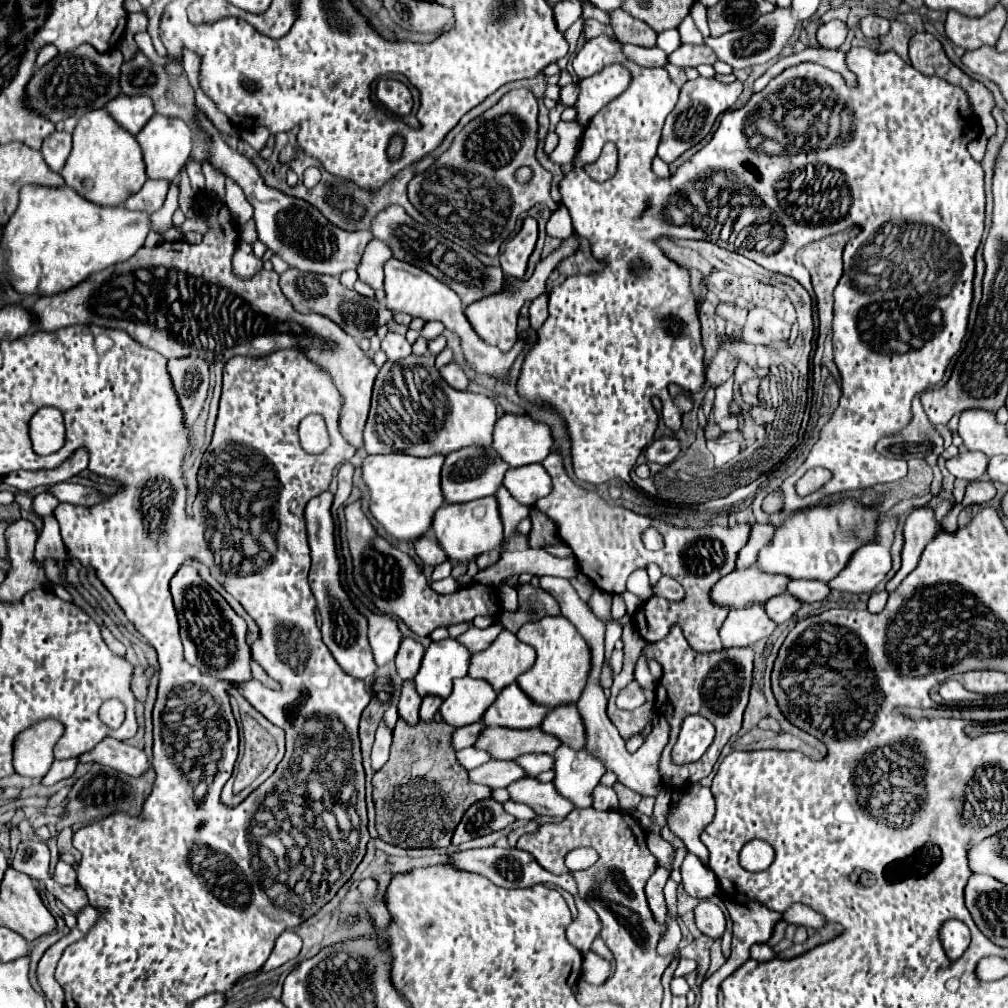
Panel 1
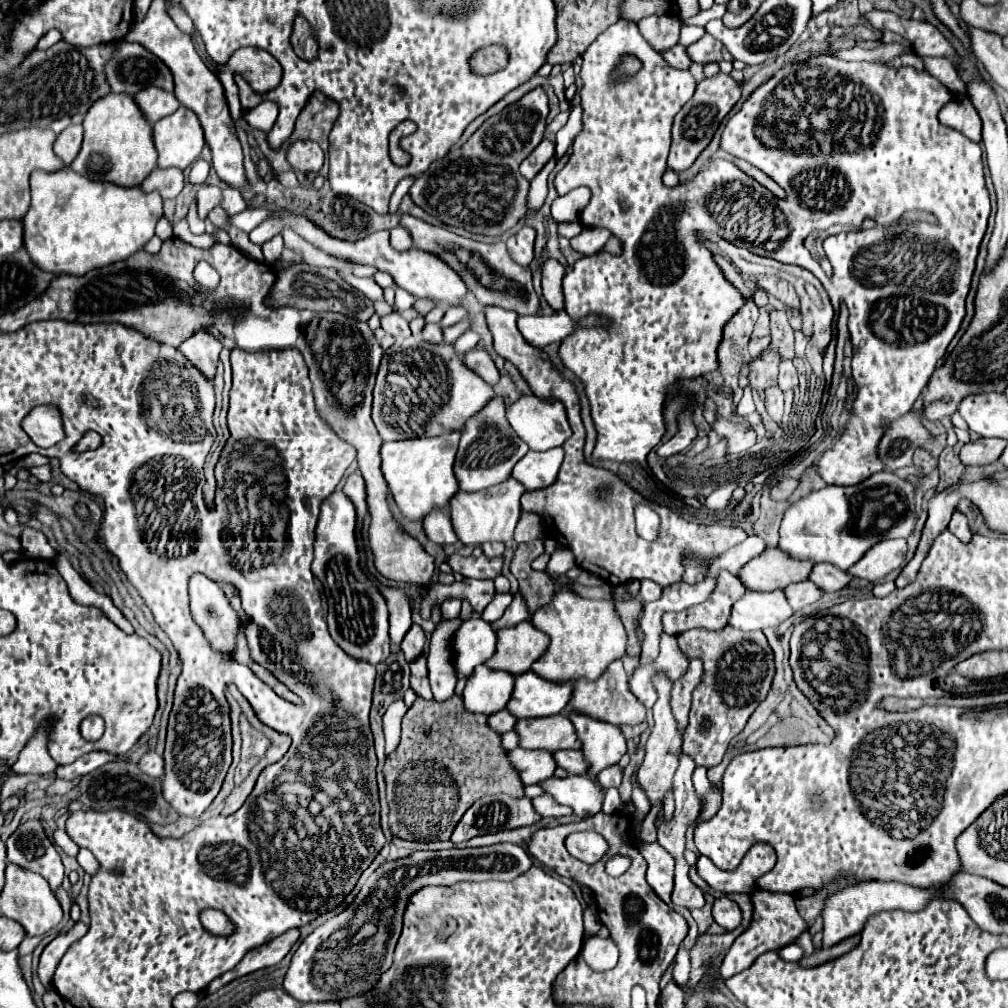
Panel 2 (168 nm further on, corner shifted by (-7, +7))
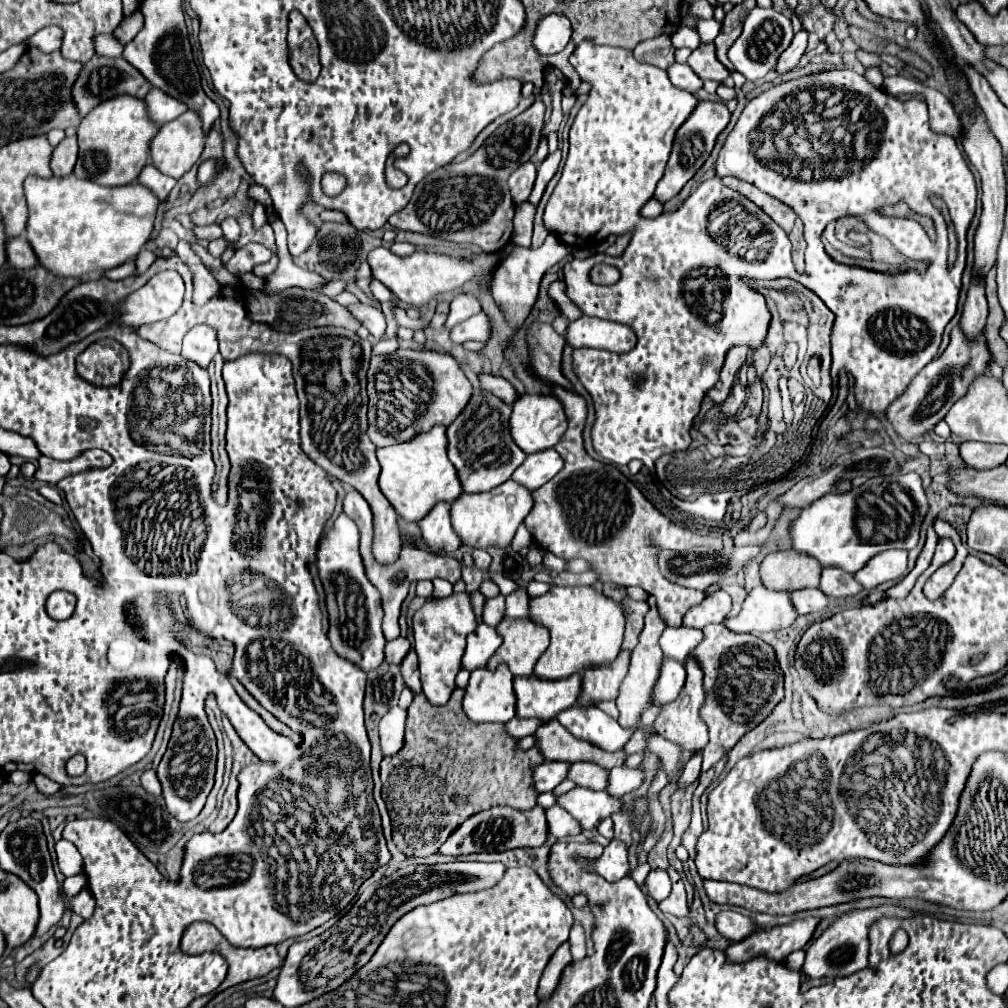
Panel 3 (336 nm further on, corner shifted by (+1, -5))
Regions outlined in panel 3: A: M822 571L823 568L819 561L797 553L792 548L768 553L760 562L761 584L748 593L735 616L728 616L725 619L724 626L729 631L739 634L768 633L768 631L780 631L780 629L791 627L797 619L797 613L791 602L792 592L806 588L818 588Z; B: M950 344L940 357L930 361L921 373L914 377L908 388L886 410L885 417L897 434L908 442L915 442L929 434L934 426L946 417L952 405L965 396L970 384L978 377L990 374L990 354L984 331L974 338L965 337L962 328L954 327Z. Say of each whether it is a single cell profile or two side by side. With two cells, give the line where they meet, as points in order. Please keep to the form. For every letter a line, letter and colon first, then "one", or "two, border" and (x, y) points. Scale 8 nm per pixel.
A: two, border (761, 584), (768, 589), (787, 591), (790, 594)
B: one

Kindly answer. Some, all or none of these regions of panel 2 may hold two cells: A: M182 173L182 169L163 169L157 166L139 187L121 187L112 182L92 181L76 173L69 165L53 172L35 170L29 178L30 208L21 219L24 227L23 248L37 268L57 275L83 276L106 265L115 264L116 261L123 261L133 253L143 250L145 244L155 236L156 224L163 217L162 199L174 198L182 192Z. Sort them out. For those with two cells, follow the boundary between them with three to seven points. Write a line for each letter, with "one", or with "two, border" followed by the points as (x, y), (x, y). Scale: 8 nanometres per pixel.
A: two, border (139, 185), (146, 192), (157, 191), (162, 198)

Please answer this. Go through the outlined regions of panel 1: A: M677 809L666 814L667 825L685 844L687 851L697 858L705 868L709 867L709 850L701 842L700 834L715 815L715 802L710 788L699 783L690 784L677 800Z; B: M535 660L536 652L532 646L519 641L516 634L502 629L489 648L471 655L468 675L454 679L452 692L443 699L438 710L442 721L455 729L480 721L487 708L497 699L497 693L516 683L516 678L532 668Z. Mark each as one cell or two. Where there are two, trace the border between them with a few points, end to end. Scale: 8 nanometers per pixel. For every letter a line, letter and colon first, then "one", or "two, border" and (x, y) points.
A: one
B: two, border (467, 675), (473, 678), (484, 679), (497, 692)

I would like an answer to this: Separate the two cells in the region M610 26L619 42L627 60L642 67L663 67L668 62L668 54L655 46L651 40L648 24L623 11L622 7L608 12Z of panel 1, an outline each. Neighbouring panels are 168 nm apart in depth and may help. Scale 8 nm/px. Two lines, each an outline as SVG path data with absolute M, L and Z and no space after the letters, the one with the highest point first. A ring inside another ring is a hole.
M622 7L608 12L611 18L610 26L615 32L614 37L622 44L633 44L651 48L655 40L651 40L651 29L648 24L623 11Z
M622 44L622 52L627 60L642 67L663 67L668 62L668 54L656 46L644 48L633 44Z

